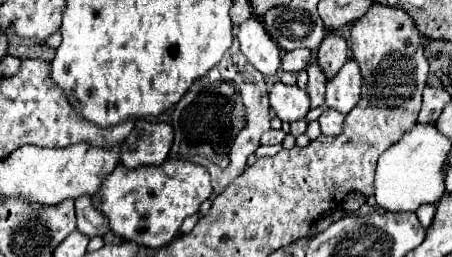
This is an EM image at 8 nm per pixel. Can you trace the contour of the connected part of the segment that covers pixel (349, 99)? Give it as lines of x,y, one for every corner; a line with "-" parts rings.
348,59
340,69
340,75
326,83
326,107
332,107
344,115
350,113
360,99
360,87
362,75
358,63
354,59

